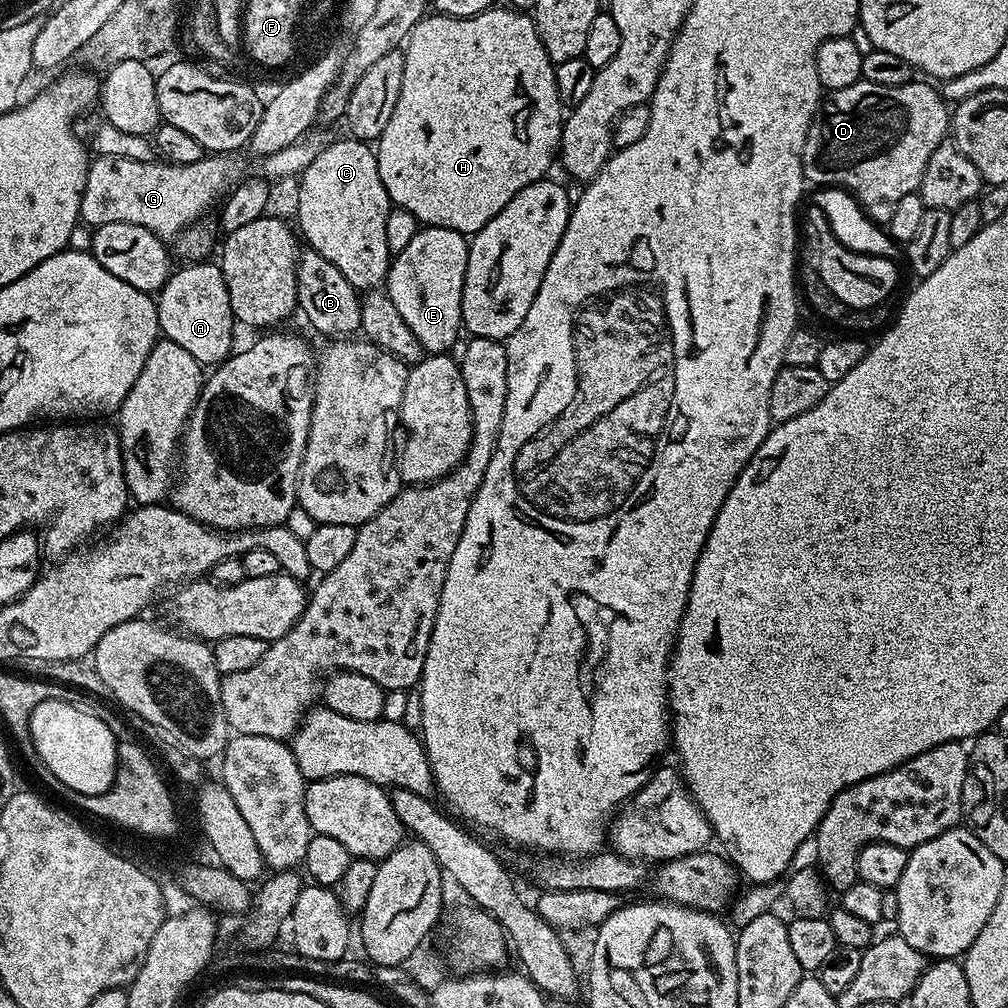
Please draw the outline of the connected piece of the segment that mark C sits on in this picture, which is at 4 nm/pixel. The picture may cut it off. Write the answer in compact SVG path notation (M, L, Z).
M347 139L336 140L333 144L321 147L314 162L310 162L310 166L306 166L306 170L300 173L295 223L303 243L322 254L326 262L334 262L334 266L338 266L338 270L346 274L348 281L357 290L376 290L385 283L388 275L390 253L386 246L386 214L394 205L388 199L386 186L382 186L375 151L363 140Z

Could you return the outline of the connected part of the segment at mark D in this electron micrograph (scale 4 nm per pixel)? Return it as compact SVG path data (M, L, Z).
M861 78L854 86L831 93L821 103L808 131L804 147L805 181L812 186L835 186L852 193L877 224L887 226L898 201L919 189L930 154L950 132L949 105L943 95L928 84L913 82L887 88Z

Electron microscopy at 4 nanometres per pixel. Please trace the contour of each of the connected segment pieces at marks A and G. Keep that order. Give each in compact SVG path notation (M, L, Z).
M188 262L177 267L160 287L155 302L163 339L178 342L182 350L194 354L200 365L215 366L233 355L234 317L219 263Z
M208 154L193 164L167 162L130 162L130 158L96 156L89 163L84 193L80 199L80 218L85 225L95 226L110 222L134 222L134 226L146 226L155 236L175 238L183 228L197 223L212 203L215 205L225 194L240 183L242 173L237 157L232 154Z

